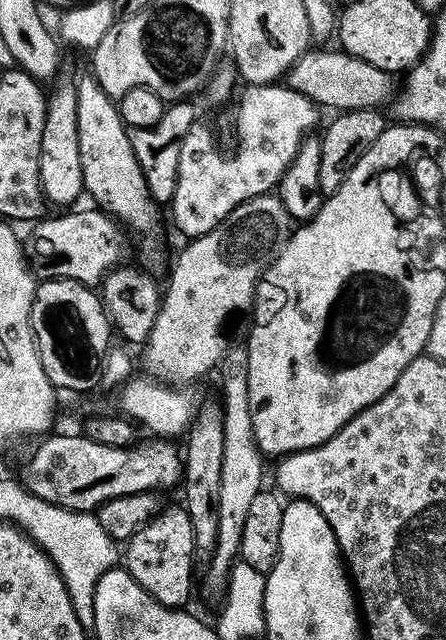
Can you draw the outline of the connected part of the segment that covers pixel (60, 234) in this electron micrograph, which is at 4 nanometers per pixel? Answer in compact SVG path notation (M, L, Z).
M89 207L83 212L46 218L33 225L30 237L24 240L24 255L30 271L39 281L75 280L77 284L98 286L111 270L119 267L123 229L113 216L97 207Z

